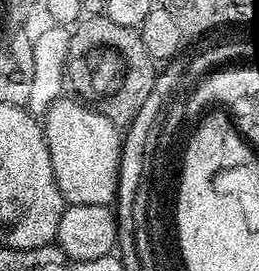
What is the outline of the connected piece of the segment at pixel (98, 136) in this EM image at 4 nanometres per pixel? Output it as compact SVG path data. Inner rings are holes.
M62 98L56 100L44 113L43 127L47 150L51 154L51 170L59 186L66 205L70 204L108 204L112 205L117 198L117 171L121 161L122 133L102 112L86 106L80 99Z

